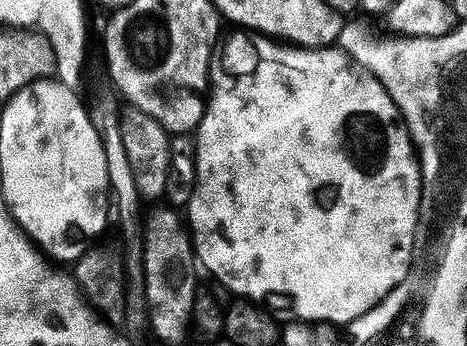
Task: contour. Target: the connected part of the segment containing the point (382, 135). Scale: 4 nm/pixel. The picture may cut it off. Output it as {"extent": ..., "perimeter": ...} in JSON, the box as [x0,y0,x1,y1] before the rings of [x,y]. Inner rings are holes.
{"extent":[187,32,421,327],"perimeter":[[[233,32],[237,33],[220,42],[221,54],[218,57],[216,54],[209,62],[205,113],[191,141],[197,178],[187,206],[187,228],[196,260],[200,268],[202,265],[223,288],[237,293],[233,295],[238,298],[264,303],[273,311],[286,309],[299,321],[330,321],[338,327],[348,326],[349,322],[371,311],[371,307],[375,307],[393,288],[403,283],[413,262],[413,236],[417,233],[417,216],[421,206],[421,166],[413,139],[383,83],[358,65],[344,49],[303,49],[292,43],[282,43],[269,35]]]}

